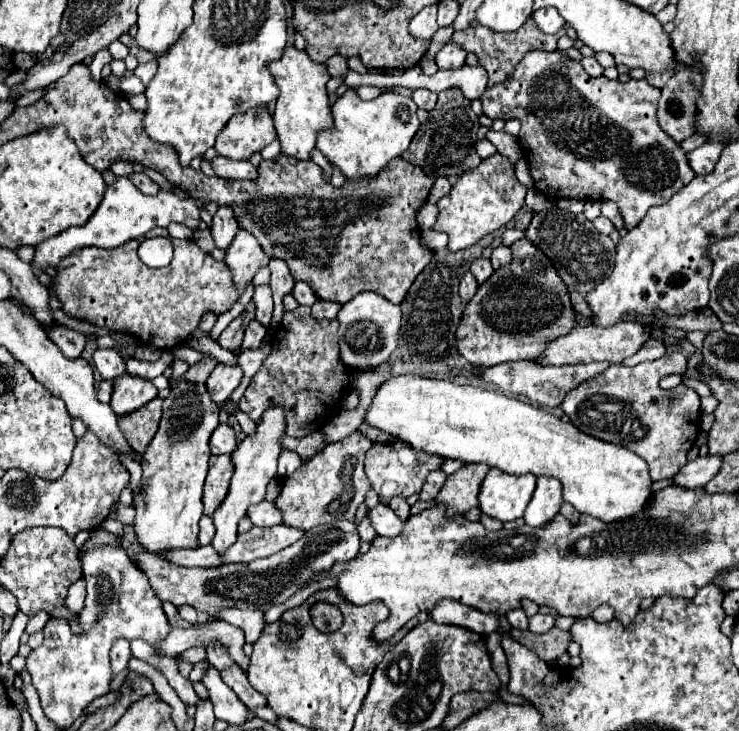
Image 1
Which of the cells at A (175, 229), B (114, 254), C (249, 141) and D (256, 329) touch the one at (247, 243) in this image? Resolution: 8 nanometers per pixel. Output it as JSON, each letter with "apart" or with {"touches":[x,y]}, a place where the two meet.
{"A":"apart","B":{"touches":[232,277]},"C":"apart","D":"apart"}

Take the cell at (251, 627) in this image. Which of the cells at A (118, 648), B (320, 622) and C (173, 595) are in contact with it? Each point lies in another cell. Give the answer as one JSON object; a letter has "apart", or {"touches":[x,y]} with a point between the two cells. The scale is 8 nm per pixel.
{"A":"apart","B":"apart","C":{"touches":[238,608]}}

